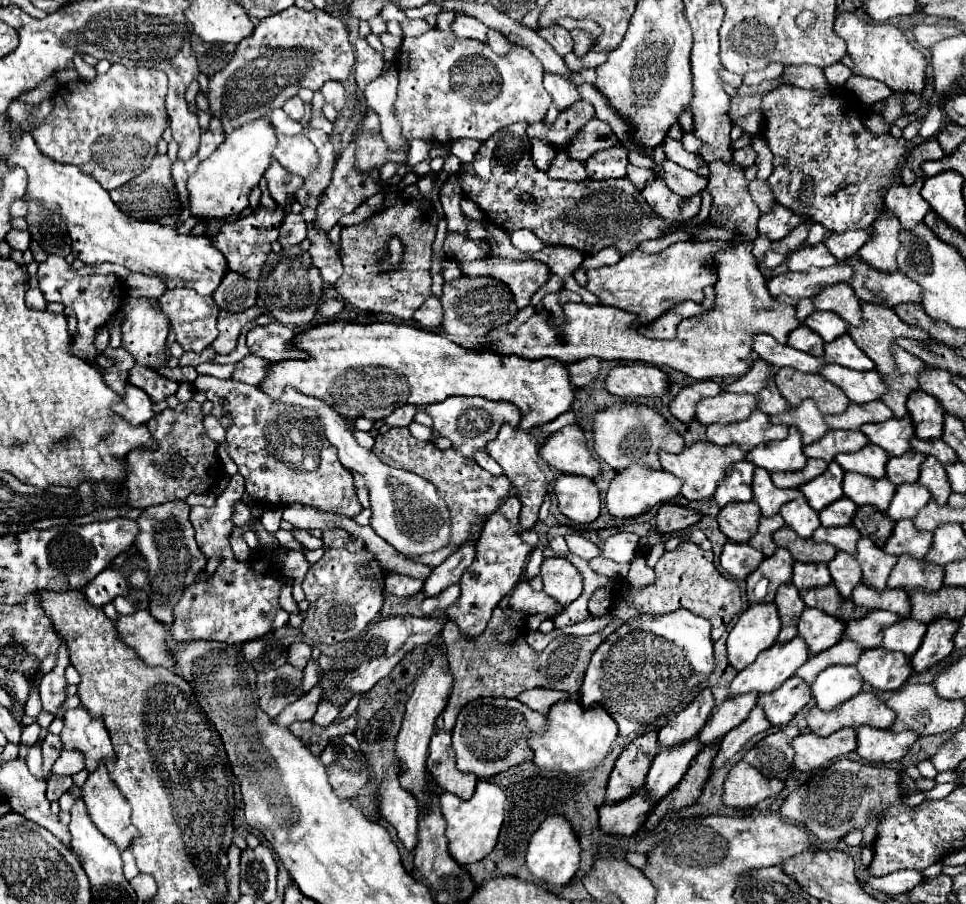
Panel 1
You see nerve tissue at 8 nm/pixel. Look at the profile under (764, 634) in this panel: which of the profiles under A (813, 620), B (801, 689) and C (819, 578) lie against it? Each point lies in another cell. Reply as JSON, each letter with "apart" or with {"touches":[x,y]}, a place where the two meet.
{"A":"apart","B":"apart","C":"apart"}

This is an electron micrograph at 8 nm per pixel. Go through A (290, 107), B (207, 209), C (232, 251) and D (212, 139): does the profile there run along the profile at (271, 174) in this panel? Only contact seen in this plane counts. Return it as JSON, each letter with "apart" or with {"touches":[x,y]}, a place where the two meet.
{"A":"apart","B":{"touches":[266,168]},"C":{"touches":[271,196]},"D":"apart"}

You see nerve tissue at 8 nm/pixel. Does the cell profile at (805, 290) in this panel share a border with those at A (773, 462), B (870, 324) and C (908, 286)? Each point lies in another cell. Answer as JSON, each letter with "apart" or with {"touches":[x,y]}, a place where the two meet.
{"A":"apart","B":"apart","C":{"touches":[851,269]}}

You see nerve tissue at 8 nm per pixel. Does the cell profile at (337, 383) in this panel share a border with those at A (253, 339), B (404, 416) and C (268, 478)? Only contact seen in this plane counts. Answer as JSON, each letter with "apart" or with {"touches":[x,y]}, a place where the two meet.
{"A":{"touches":[294,358]},"B":{"touches":[399,406]},"C":{"touches":[266,393]}}

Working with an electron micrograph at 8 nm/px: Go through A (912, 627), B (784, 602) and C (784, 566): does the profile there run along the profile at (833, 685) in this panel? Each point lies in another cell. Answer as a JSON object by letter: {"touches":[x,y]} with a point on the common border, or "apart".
{"A":"apart","B":"apart","C":"apart"}

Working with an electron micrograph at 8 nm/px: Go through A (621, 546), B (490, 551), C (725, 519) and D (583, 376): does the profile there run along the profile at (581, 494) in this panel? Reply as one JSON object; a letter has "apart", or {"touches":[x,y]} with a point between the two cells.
{"A":"apart","B":"apart","C":"apart","D":"apart"}

